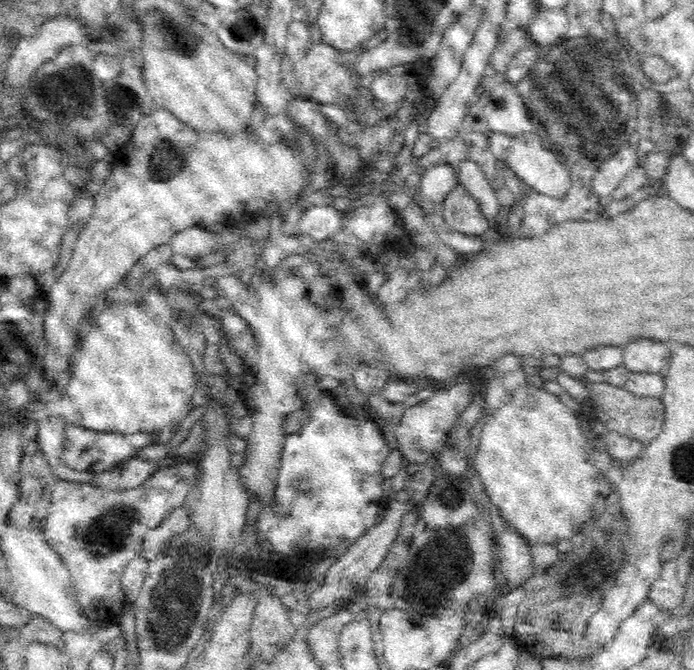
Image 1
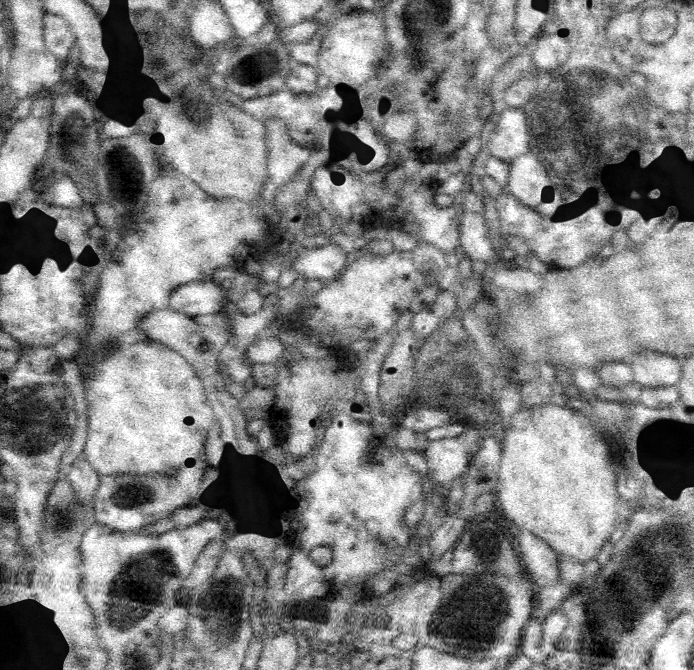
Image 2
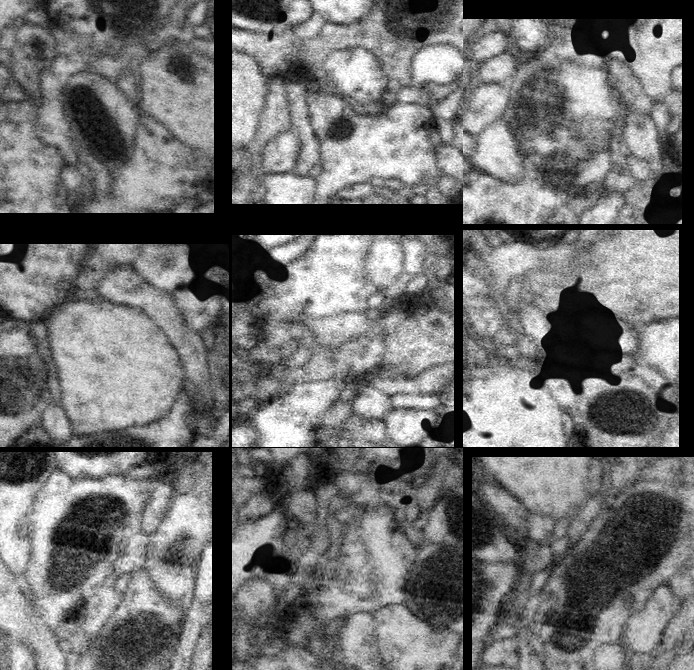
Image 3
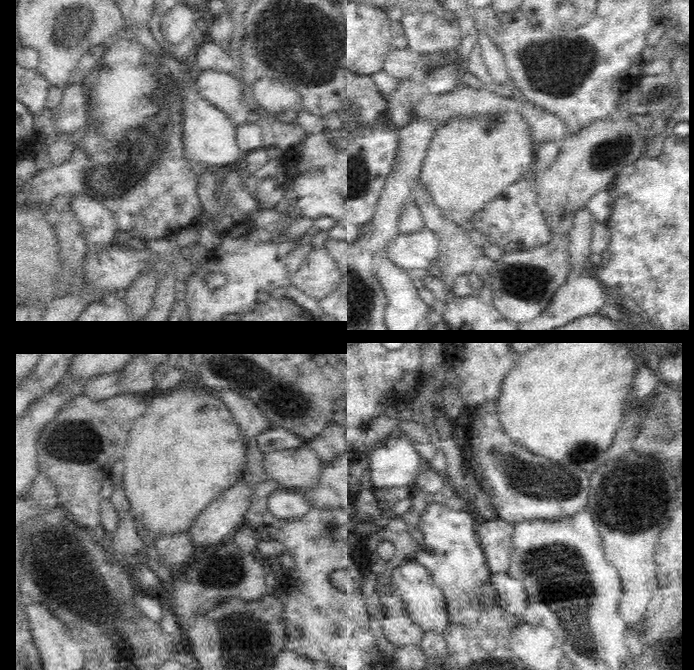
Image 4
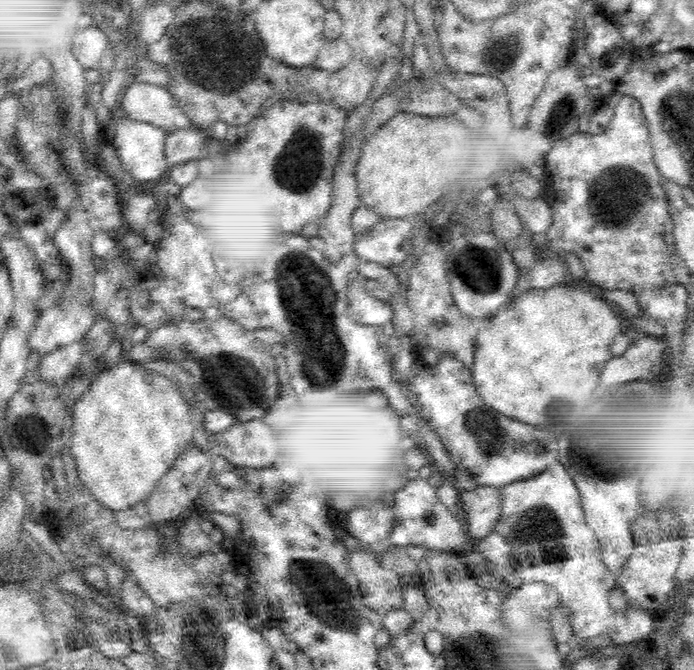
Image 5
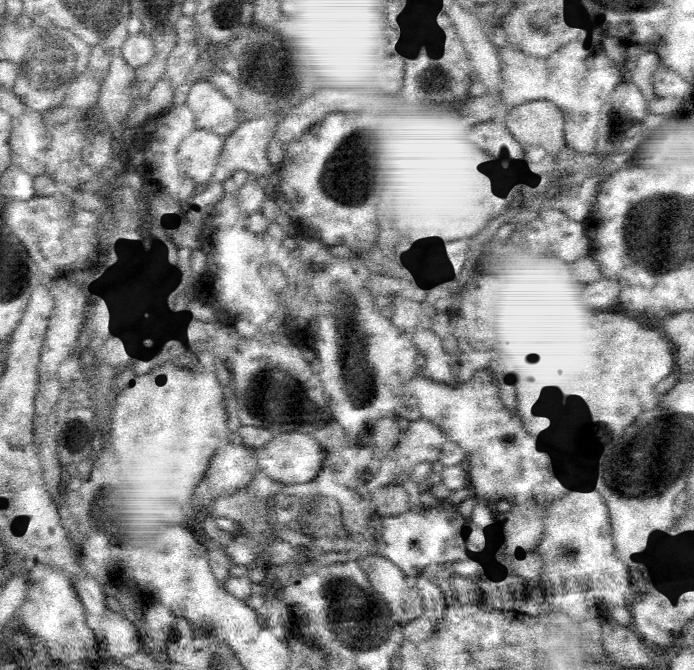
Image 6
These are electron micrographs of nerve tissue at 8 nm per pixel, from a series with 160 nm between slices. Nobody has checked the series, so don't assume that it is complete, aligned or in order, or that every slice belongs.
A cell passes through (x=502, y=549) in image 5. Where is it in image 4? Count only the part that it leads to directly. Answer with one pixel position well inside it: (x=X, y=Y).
(x=511, y=595)

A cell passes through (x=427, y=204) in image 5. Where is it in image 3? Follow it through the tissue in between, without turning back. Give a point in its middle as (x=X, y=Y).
(x=203, y=103)

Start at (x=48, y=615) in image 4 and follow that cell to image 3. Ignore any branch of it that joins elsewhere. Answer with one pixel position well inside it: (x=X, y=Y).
(x=644, y=630)

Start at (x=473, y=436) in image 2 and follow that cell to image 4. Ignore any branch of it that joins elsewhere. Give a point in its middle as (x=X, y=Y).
(x=290, y=469)

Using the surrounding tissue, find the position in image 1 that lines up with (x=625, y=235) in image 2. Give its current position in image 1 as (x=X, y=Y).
(x=611, y=211)

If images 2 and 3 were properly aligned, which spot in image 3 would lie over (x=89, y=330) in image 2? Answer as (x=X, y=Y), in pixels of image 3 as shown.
(x=70, y=295)

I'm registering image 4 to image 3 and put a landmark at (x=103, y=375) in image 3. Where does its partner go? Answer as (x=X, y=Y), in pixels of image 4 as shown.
(x=567, y=413)

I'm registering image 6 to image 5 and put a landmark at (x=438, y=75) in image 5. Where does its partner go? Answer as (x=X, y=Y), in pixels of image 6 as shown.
(x=490, y=100)

